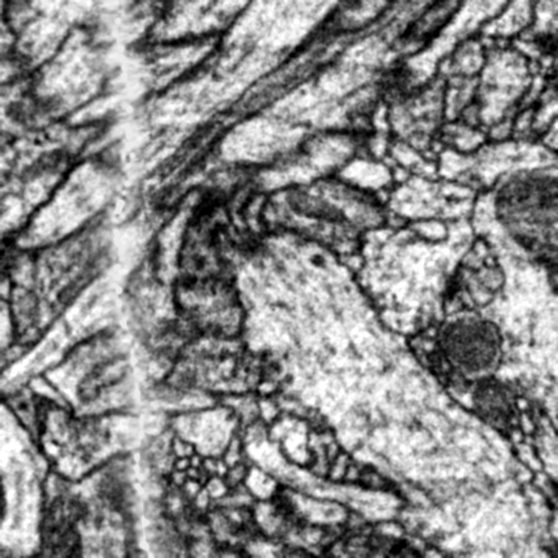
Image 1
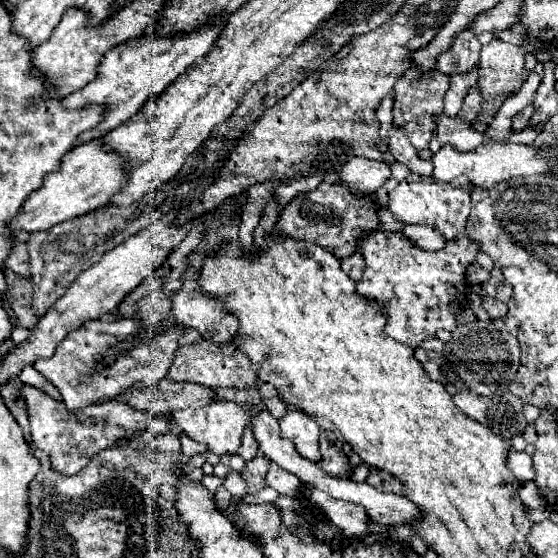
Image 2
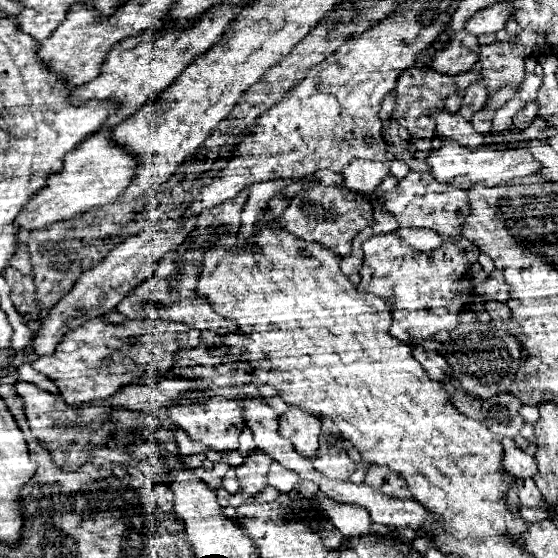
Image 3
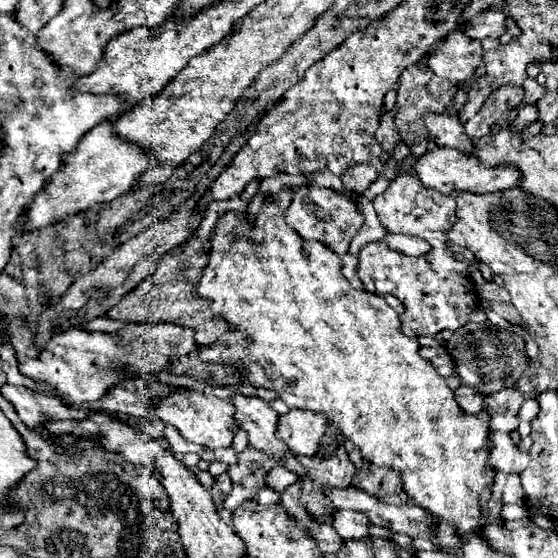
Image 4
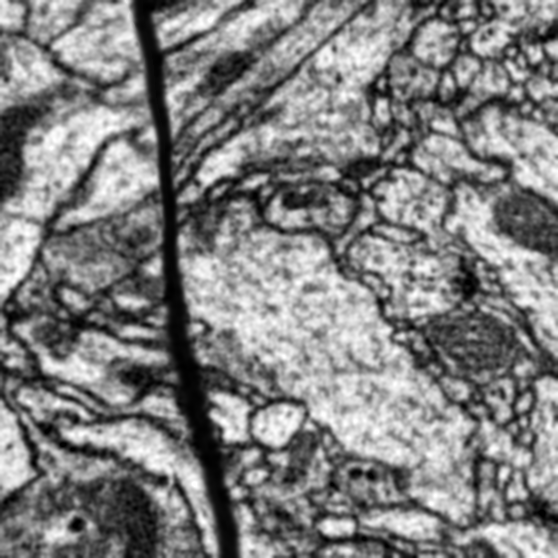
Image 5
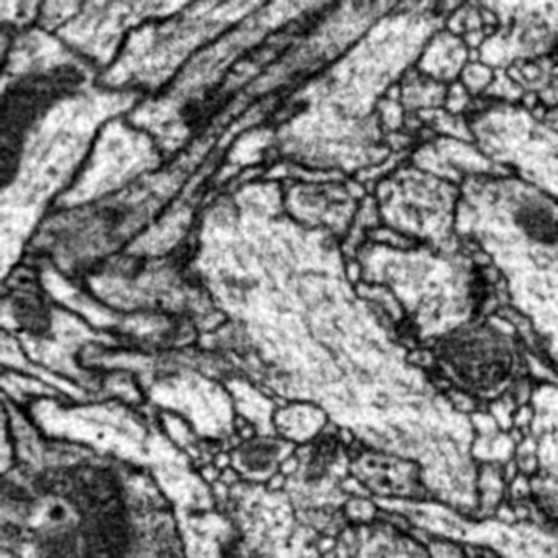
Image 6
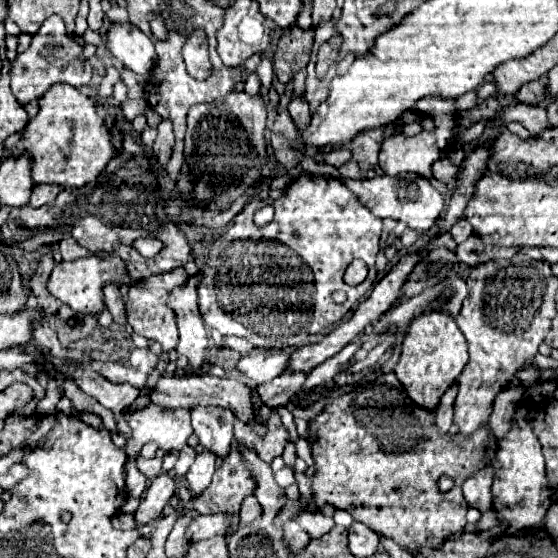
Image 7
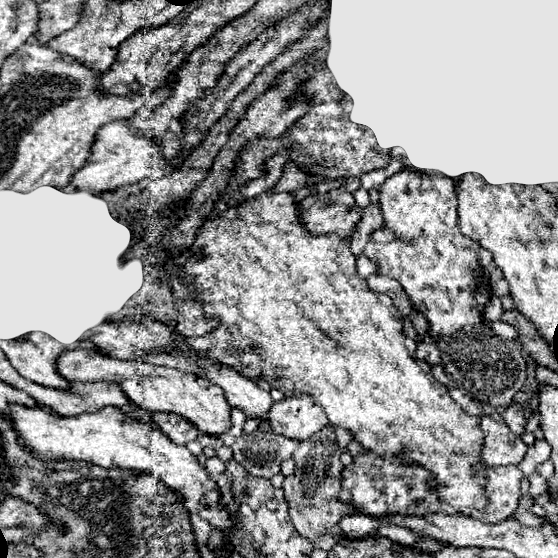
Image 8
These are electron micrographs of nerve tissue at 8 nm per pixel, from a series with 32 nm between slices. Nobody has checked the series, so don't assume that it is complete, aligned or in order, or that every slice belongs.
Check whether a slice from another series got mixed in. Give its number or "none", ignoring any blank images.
7

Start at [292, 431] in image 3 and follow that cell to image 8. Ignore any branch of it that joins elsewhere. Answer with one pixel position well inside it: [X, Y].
[300, 416]

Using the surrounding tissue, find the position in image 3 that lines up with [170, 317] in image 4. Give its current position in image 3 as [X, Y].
[174, 315]

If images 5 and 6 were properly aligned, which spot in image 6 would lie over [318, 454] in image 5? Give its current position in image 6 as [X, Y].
[339, 449]

